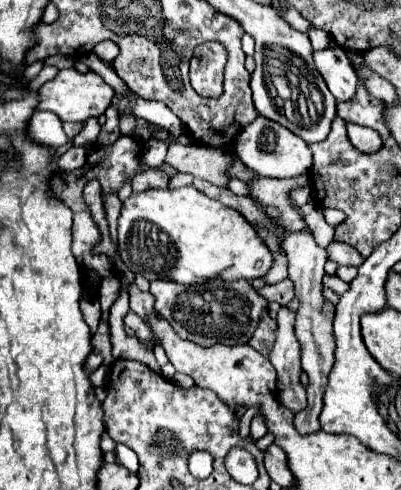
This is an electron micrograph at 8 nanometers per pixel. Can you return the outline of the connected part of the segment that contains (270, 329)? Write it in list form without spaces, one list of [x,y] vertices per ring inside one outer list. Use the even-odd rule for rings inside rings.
[[[264,310],[262,320],[260,320],[254,336],[250,338],[250,346],[254,350],[258,350],[262,356],[268,356],[270,348],[274,346],[274,336],[276,336],[276,320],[272,320],[270,314]]]

